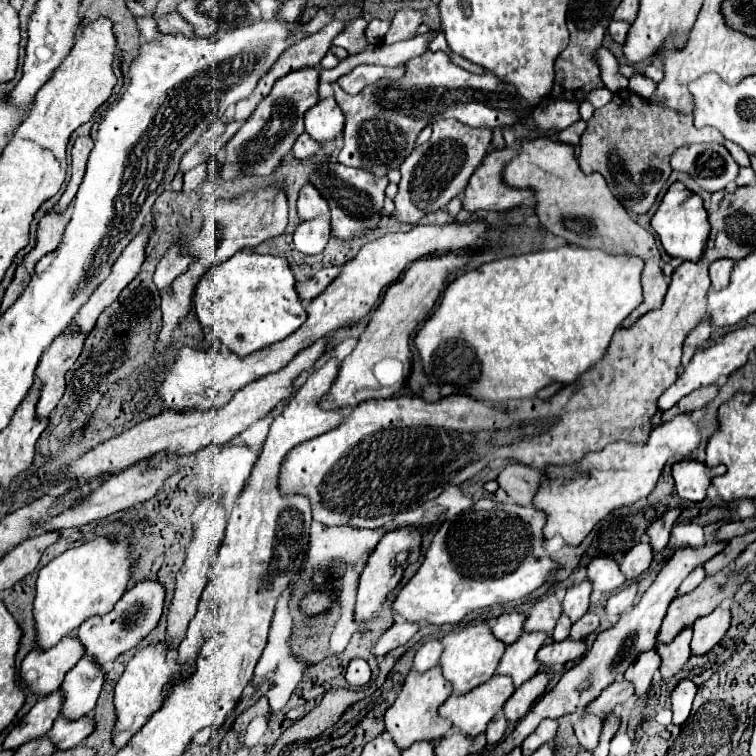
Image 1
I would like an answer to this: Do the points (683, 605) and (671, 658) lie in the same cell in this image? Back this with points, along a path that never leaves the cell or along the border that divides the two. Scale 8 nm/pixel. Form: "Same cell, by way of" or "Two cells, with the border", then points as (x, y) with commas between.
Two cells, with the border (656, 646), (669, 644), (672, 640), (676, 639), (676, 636), (680, 635), (680, 632), (692, 627)

